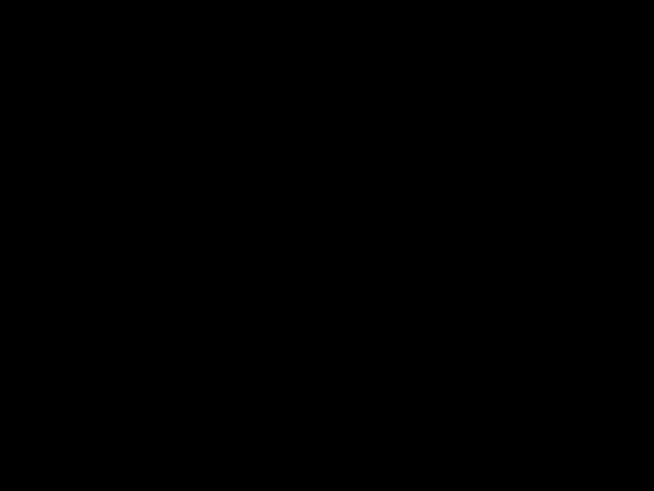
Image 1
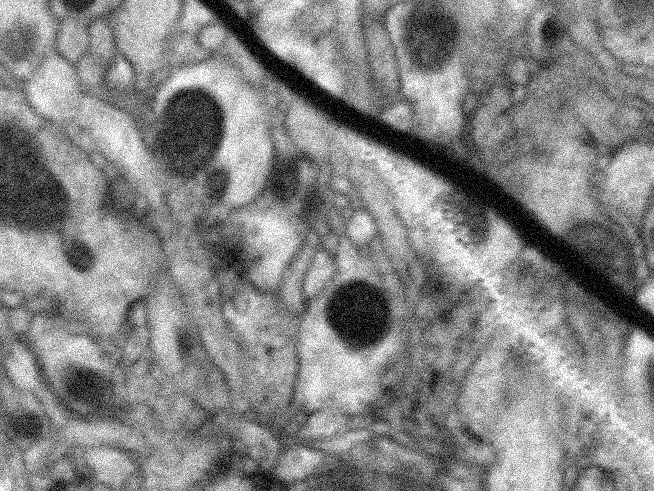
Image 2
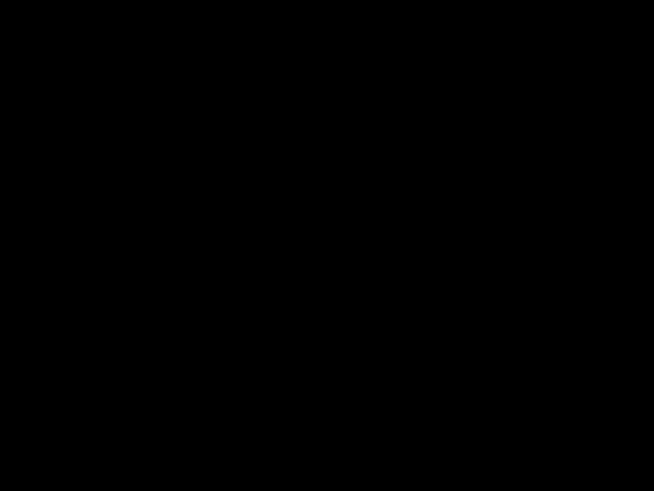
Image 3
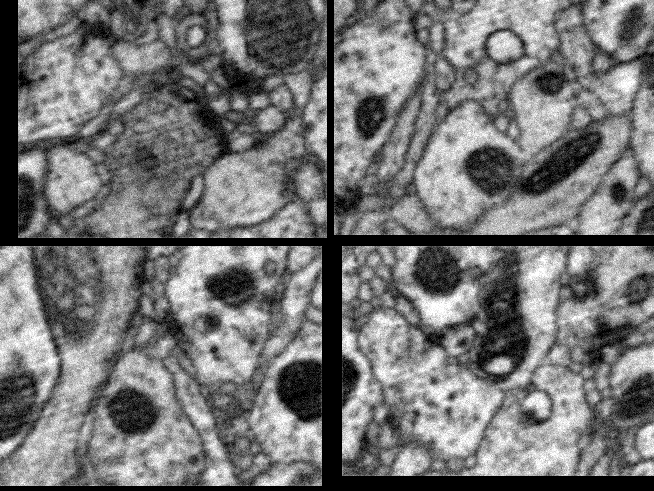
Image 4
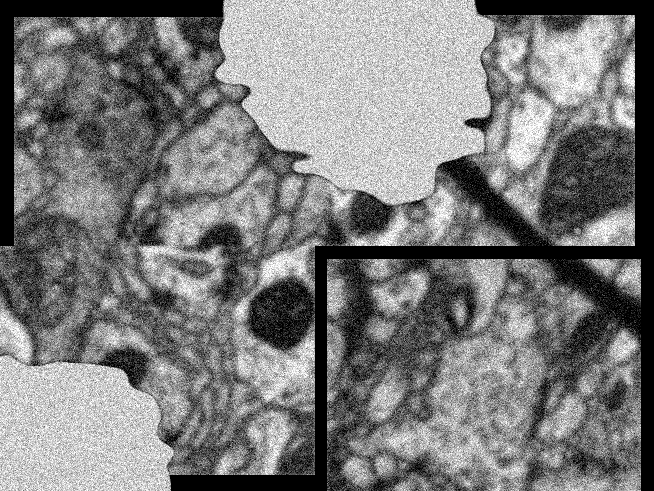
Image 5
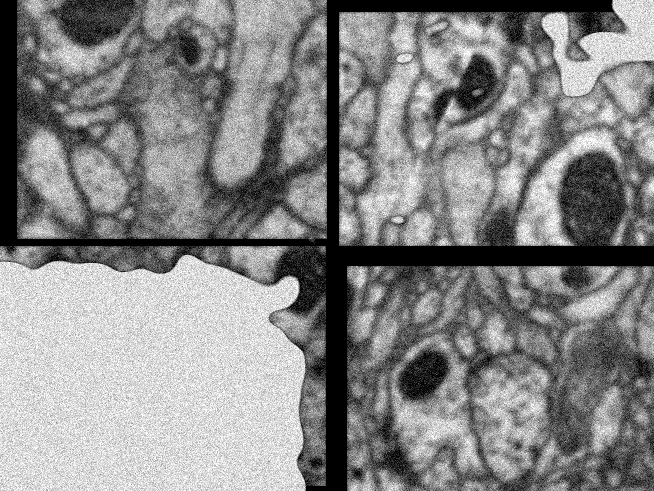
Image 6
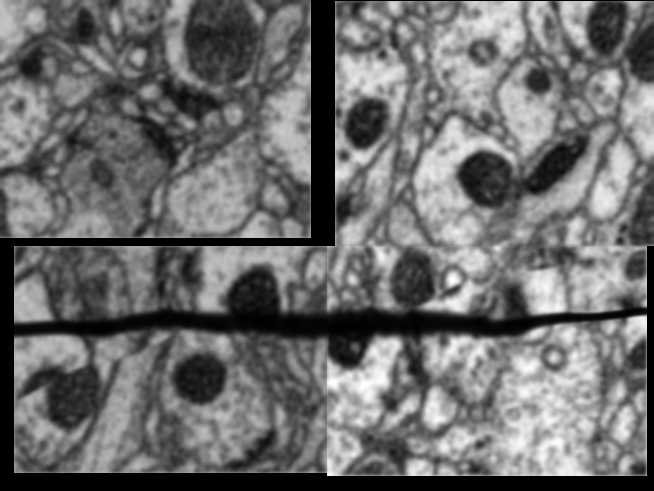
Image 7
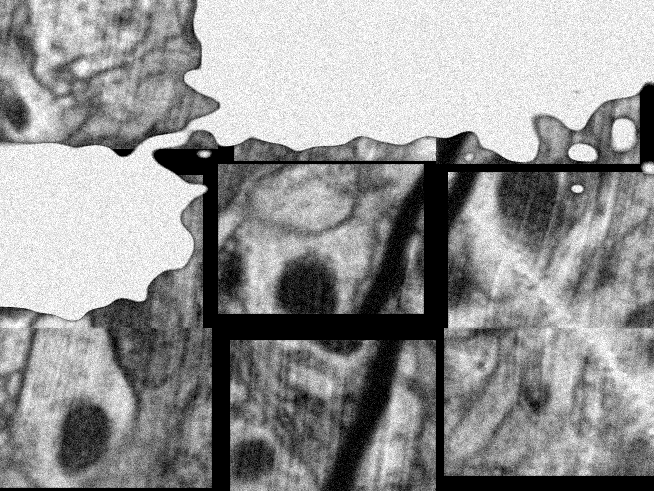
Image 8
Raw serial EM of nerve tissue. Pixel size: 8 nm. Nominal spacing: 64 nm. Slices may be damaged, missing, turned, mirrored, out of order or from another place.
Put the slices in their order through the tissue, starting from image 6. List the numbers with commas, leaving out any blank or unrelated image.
6, 2, 8, 5, 7, 4

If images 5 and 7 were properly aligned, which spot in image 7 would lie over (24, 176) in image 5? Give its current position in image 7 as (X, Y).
(32, 199)

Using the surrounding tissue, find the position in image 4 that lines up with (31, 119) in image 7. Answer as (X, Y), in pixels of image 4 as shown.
(80, 88)

